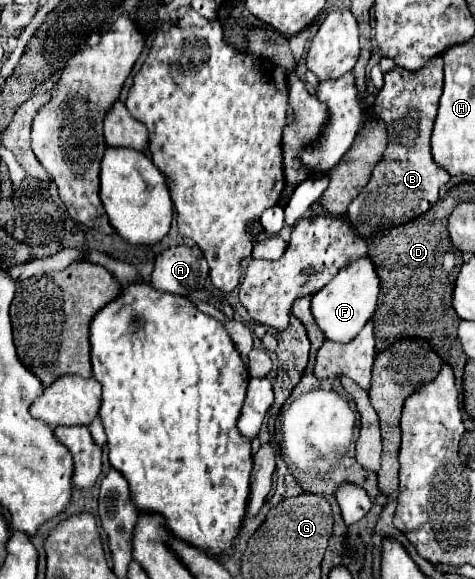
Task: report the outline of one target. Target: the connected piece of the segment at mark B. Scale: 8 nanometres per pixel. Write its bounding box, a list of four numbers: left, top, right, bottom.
[347,56,449,238]

